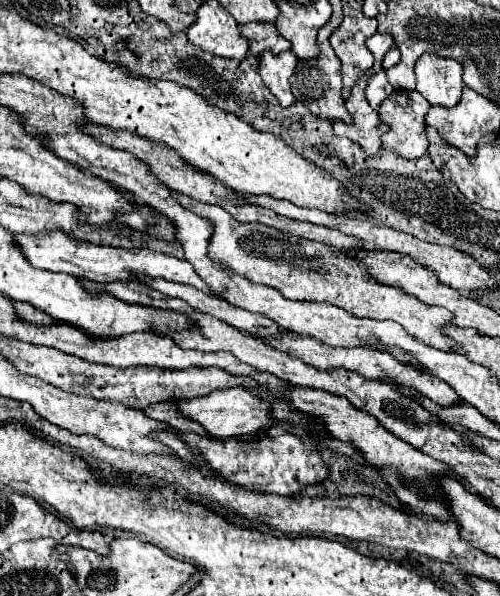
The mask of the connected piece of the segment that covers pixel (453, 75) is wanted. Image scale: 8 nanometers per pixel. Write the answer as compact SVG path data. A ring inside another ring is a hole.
M427 54L415 62L417 92L421 92L431 106L453 108L459 102L463 90L461 74L463 68L453 58Z

